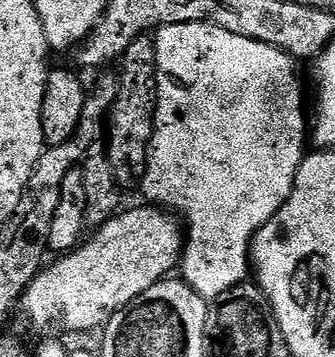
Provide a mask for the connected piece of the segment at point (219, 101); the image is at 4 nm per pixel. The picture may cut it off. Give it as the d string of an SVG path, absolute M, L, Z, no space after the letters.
M206 22L198 24L174 24L164 26L155 31L156 39L156 125L152 127L152 143L148 145L148 167L144 173L142 191L149 203L160 208L167 208L182 215L186 227L186 241L182 255L183 281L190 288L205 298L215 300L230 288L239 286L250 274L250 251L252 240L257 232L286 204L292 194L296 173L300 162L306 156L306 114L304 118L304 98L300 95L300 78L296 75L297 59L292 55L274 48L270 44L262 44L258 40L250 40L246 36L234 36L234 32L226 32Z

